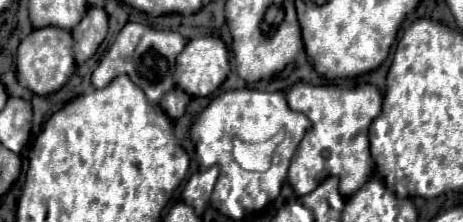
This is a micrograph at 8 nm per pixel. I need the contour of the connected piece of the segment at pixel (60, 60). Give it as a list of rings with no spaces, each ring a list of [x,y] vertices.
[[[53,26],[33,30],[17,50],[17,80],[21,86],[29,88],[37,96],[47,96],[57,92],[76,70],[73,58],[73,40],[67,30],[57,30]]]

